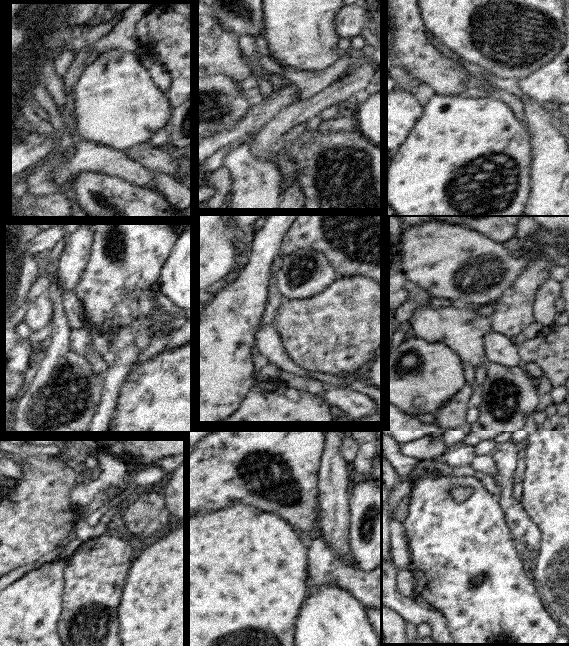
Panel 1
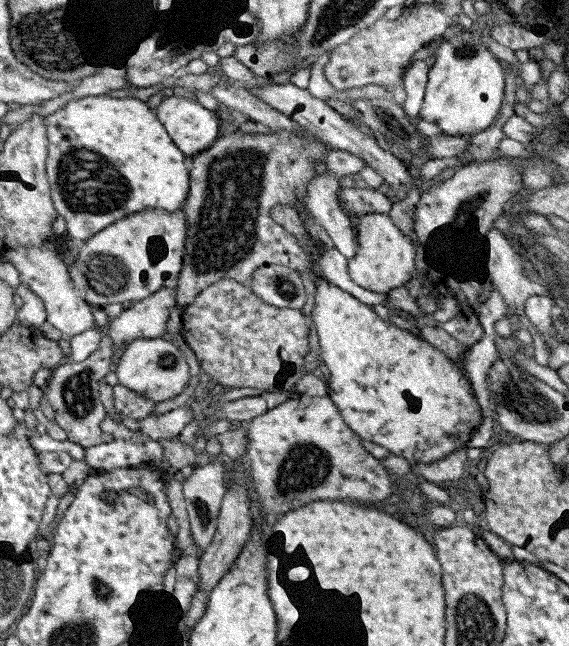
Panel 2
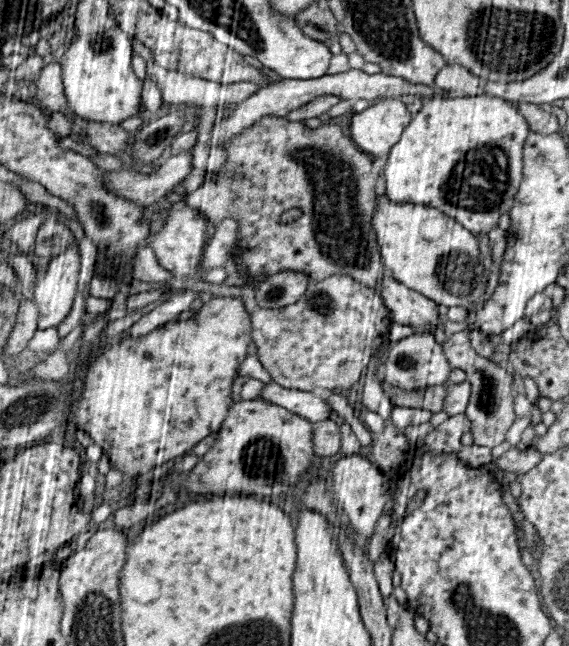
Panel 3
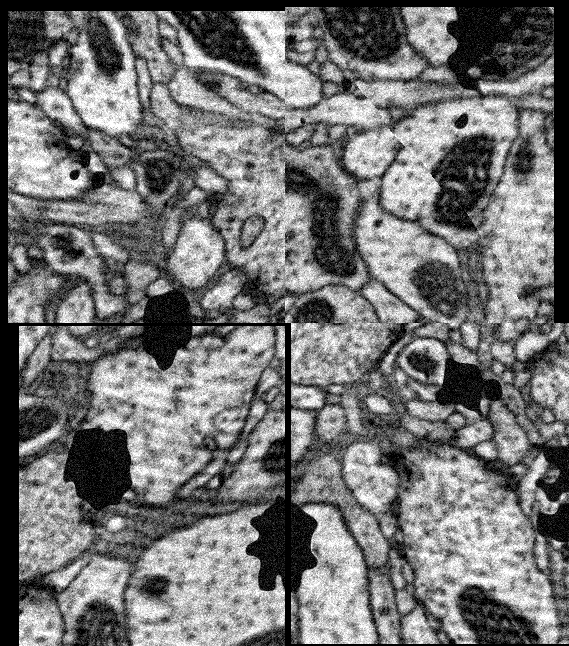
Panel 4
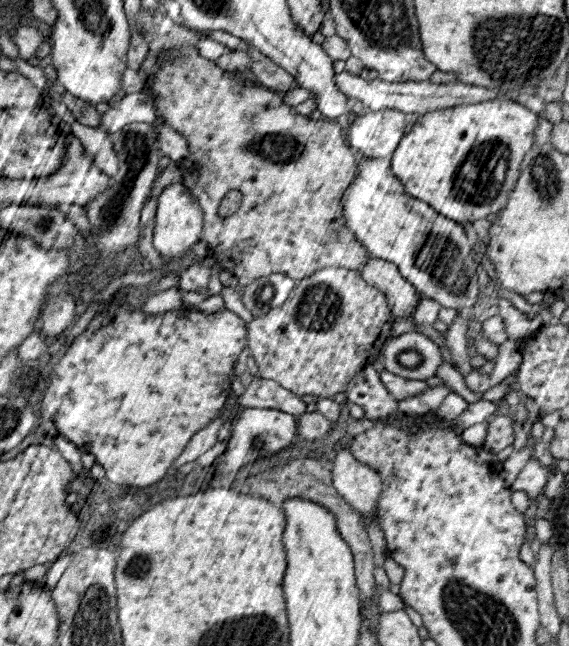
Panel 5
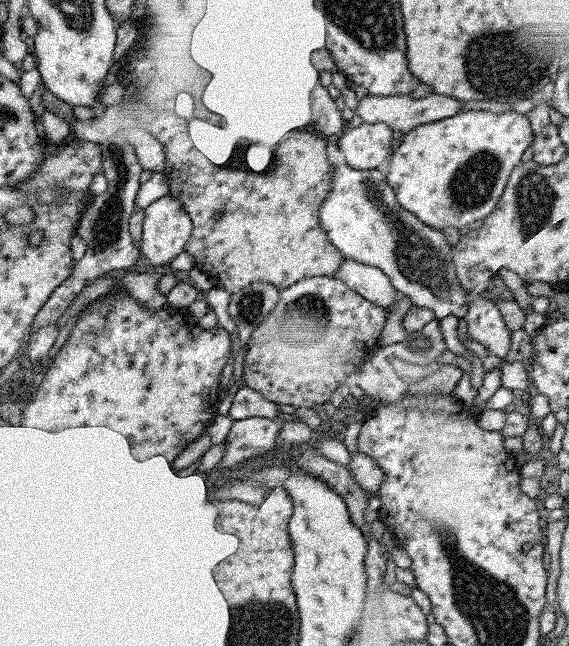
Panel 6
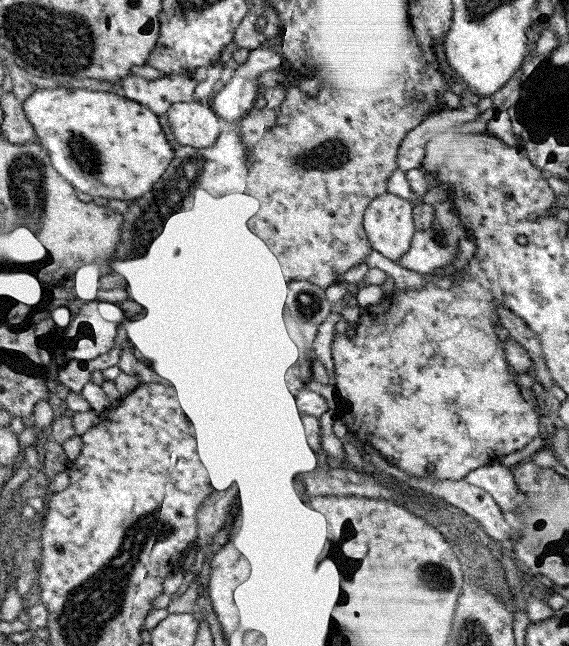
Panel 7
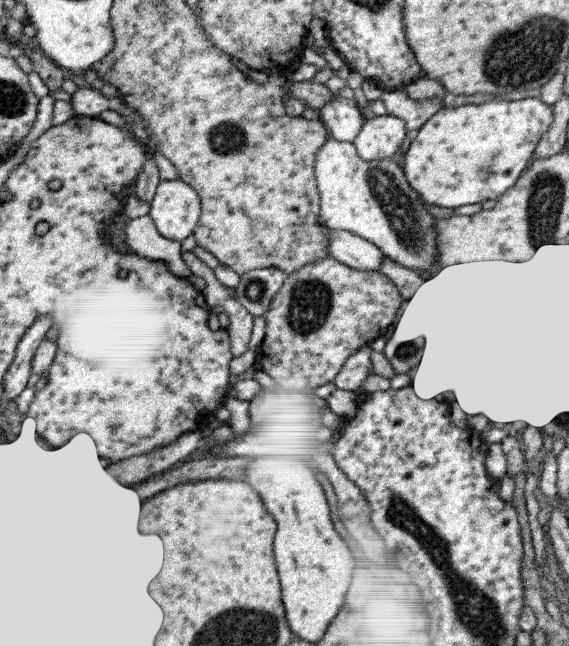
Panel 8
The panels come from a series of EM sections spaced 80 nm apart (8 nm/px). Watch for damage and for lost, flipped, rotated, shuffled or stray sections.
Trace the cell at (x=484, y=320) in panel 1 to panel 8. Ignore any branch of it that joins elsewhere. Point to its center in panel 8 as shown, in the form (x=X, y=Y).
(x=351, y=251)

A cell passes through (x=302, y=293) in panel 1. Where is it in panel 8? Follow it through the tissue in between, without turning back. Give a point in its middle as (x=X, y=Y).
(x=254, y=290)

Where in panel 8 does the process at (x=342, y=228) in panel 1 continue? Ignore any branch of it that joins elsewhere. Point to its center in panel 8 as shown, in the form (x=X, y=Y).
(x=253, y=167)

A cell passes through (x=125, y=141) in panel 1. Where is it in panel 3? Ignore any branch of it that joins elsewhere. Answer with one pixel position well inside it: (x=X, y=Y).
(x=97, y=76)

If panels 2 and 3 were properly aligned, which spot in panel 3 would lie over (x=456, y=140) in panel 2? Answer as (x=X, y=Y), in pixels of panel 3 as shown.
(x=112, y=140)

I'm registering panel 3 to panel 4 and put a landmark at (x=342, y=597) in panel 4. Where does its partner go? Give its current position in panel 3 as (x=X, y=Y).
(x=331, y=599)

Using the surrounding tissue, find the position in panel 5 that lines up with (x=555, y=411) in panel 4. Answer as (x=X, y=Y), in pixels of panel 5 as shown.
(x=539, y=393)

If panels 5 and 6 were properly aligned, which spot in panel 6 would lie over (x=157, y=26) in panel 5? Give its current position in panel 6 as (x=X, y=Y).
(x=146, y=37)

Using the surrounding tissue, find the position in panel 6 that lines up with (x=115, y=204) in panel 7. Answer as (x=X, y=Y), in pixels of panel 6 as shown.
(x=445, y=226)

